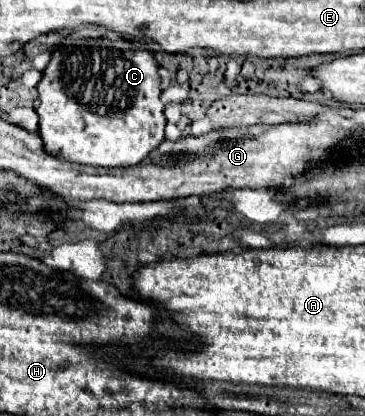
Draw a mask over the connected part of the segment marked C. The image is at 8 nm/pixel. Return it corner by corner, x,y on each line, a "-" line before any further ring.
93,39
93,45
85,47
61,47
55,49
43,79
37,85
39,91
39,135
49,155
69,159
73,163
95,167
133,167
141,163
163,139
165,115
161,95
159,65
147,49
139,49
137,43
127,47
125,41

